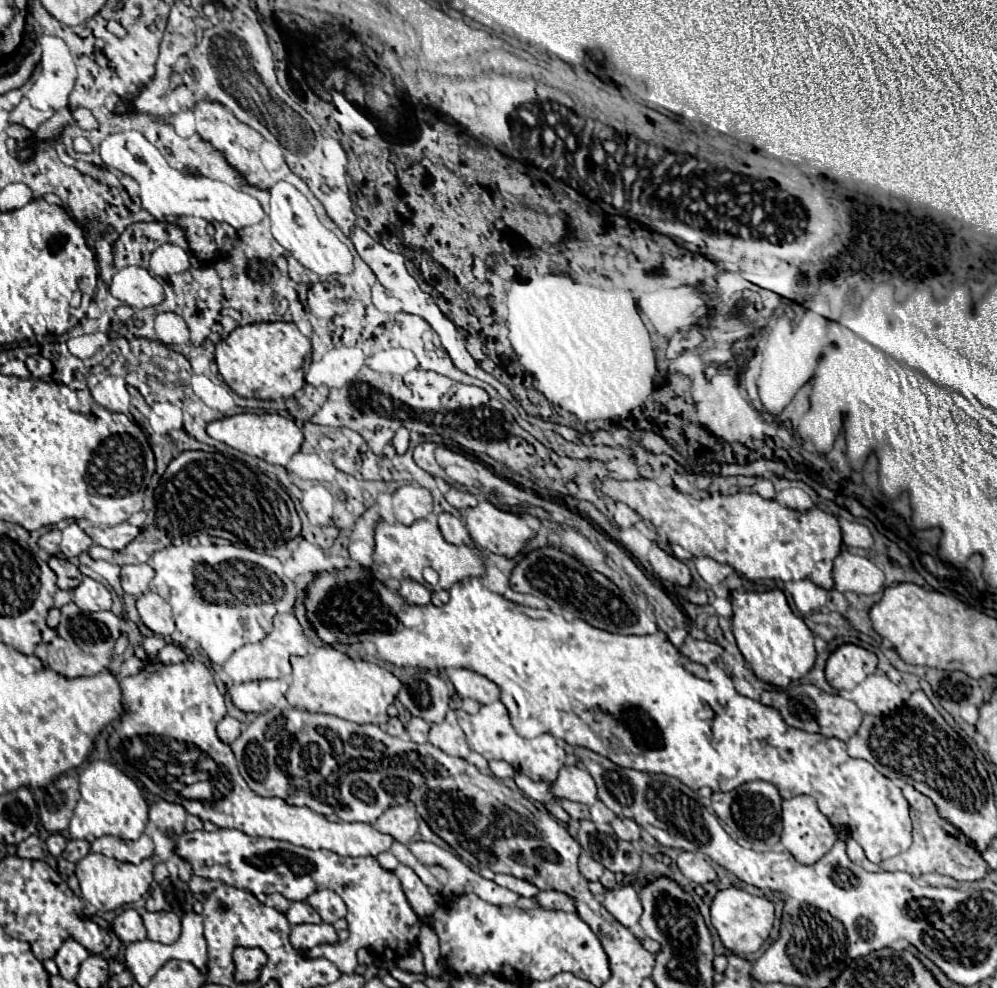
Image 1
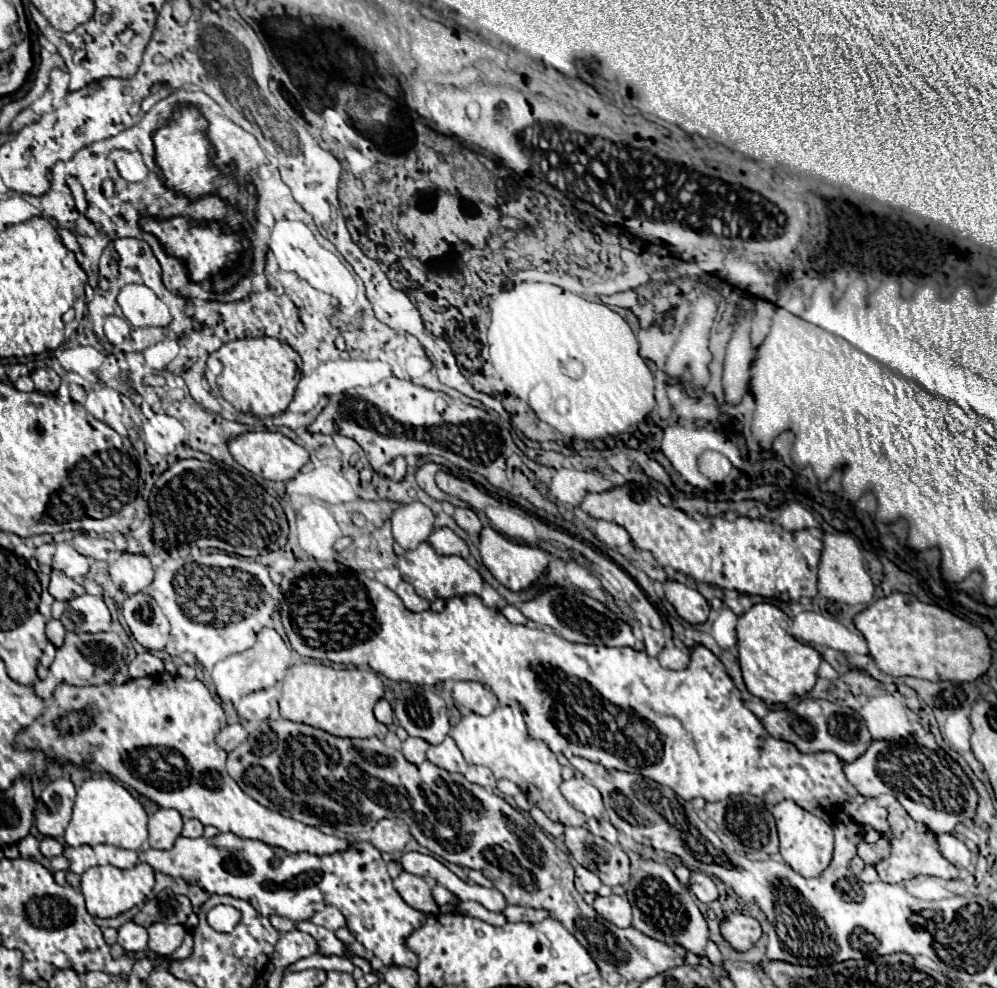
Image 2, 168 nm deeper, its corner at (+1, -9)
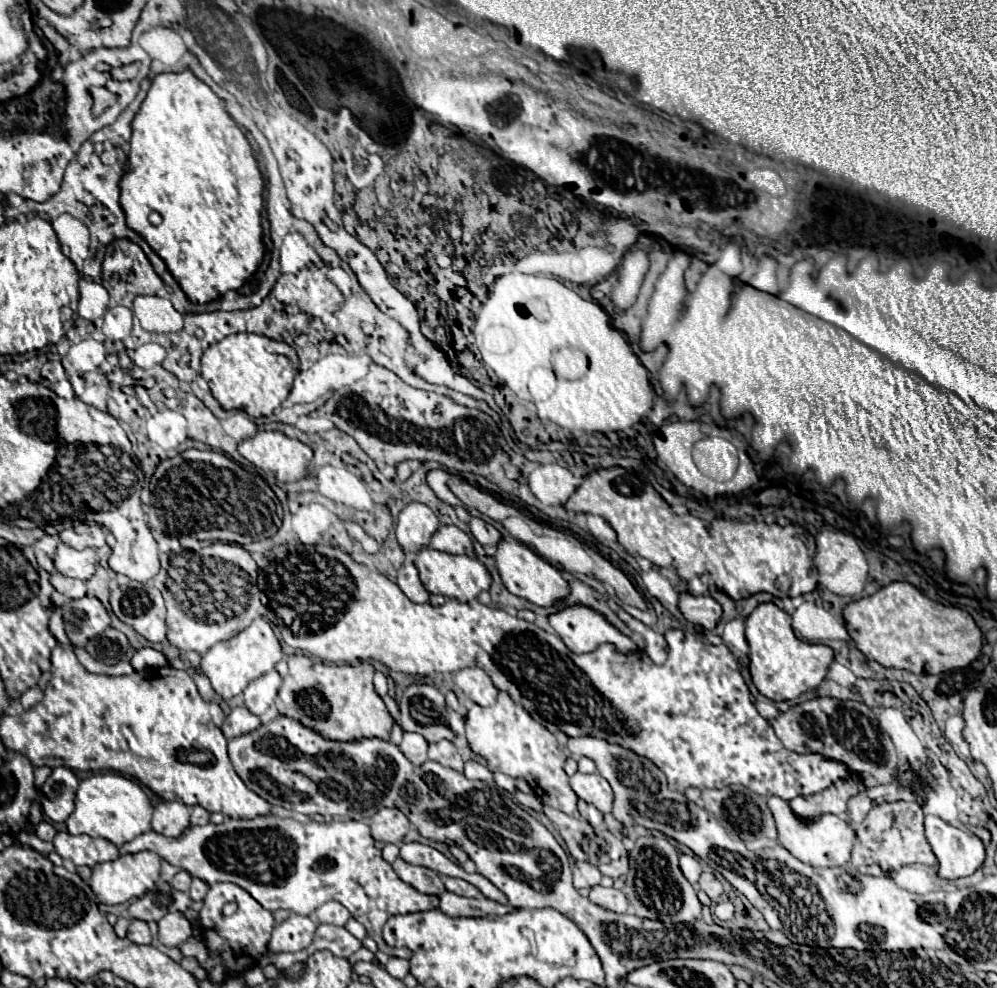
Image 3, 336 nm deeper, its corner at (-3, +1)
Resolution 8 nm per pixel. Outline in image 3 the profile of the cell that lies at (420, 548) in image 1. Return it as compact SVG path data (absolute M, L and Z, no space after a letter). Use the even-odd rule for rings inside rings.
M423 548L415 556L415 566L419 570L419 576L421 576L423 586L431 594L441 594L445 598L455 598L459 602L475 600L483 590L489 590L489 586L491 586L491 574L487 572L487 568L477 558L469 558L465 554L451 556L451 554L439 552L439 550Z

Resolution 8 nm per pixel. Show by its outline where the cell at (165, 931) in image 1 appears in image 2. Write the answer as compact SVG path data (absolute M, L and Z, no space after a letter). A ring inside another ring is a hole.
M159 922L159 924L151 924L147 932L149 932L149 950L153 950L159 956L169 956L181 946L187 930L181 924Z

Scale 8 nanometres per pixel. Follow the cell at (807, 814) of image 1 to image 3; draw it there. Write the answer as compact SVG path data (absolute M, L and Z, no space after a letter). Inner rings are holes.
M771 796L767 800L767 806L775 818L775 826L777 826L777 840L783 848L787 848L797 860L801 860L803 864L809 864L813 868L833 868L833 866L845 866L851 860L851 848L853 848L853 840L855 840L855 832L851 828L851 824L841 818L841 816L833 816L833 814L823 814L817 822L805 824L801 822L789 808L789 804L777 796Z

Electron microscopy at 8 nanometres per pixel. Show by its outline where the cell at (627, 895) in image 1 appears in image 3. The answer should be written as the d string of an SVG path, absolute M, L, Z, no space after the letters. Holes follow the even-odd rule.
M593 886L591 892L589 892L589 900L605 910L611 910L611 912L627 912L627 898L623 892L619 892L617 888L603 888L603 886Z

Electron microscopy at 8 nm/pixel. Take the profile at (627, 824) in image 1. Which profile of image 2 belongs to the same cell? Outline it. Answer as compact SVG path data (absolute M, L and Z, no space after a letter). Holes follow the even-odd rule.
M597 820L597 826L593 828L593 834L597 834L597 836L603 836L607 842L611 842L611 844L619 844L617 842L617 836L619 836L619 832L617 832L617 828L611 824L611 822L607 822L607 820Z

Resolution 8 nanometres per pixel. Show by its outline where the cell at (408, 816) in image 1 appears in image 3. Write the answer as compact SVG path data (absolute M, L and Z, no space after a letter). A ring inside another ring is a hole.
M383 808L369 818L371 836L385 844L399 844L409 830L409 820L397 808Z

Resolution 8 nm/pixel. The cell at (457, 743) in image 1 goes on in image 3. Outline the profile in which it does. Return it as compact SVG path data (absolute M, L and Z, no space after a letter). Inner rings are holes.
M447 740L429 744L429 760L435 760L441 766L453 768L457 772L463 772L463 758L461 758L459 750L451 742L447 742Z

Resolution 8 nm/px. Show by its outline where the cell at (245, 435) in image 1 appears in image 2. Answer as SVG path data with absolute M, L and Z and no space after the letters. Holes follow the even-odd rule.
M269 430L245 432L245 434L231 438L227 442L227 446L229 446L229 452L237 464L245 466L249 472L259 474L267 480L283 480L283 482L291 480L301 470L301 466L309 460L307 450L303 446L295 444L291 438L287 438L281 432L269 432Z

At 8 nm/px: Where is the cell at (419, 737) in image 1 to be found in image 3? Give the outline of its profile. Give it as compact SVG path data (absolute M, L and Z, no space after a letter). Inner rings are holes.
M405 732L403 742L399 744L399 750L415 764L421 766L427 760L427 740L421 734Z

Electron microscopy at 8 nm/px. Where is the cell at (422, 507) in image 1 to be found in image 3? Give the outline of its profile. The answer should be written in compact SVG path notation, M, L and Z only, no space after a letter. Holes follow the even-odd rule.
M411 502L407 508L401 510L397 520L397 542L403 552L419 552L429 546L431 536L437 532L439 520L431 508L419 502Z

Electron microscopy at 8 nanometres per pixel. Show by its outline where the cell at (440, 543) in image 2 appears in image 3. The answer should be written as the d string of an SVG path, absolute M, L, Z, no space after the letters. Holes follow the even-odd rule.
M439 526L439 530L431 538L429 548L445 552L445 554L475 556L471 538L463 530L459 530L457 526Z

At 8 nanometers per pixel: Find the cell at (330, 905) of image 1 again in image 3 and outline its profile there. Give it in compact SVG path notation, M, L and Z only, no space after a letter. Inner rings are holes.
M333 900L331 902L325 902L323 906L319 906L315 910L315 916L317 916L317 920L321 924L333 924L333 926L345 926L347 920L351 918L349 910L343 904L333 902Z

